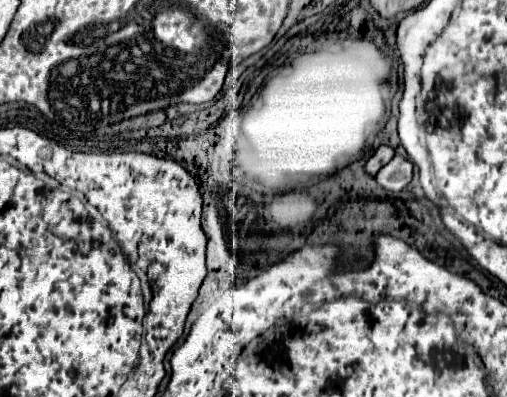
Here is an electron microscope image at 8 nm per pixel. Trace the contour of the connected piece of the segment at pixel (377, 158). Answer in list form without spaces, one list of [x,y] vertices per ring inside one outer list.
[[[380,146],[380,148],[374,152],[374,156],[366,162],[366,172],[372,174],[372,176],[376,176],[376,172],[378,172],[386,162],[392,160],[392,156],[394,156],[394,150],[392,150],[390,146]]]

